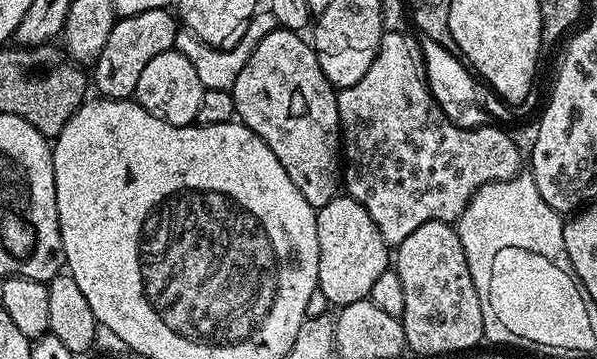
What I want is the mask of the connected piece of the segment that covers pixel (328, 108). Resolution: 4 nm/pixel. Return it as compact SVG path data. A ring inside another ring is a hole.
M278 26L272 29L272 32L264 31L253 54L249 54L249 62L241 66L241 74L237 74L237 82L229 90L235 100L235 115L246 128L263 139L273 154L277 154L281 166L285 166L285 174L293 178L293 186L301 190L309 206L318 210L341 192L341 129L335 101L337 92L325 78L314 47L308 41L306 44L300 33Z

